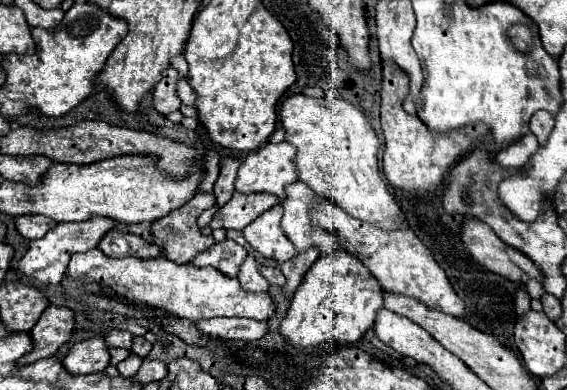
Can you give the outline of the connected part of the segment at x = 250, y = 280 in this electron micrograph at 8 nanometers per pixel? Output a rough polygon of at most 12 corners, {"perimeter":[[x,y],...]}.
{"perimeter":[[248,254],[238,280],[246,292],[268,292],[270,284]]}

